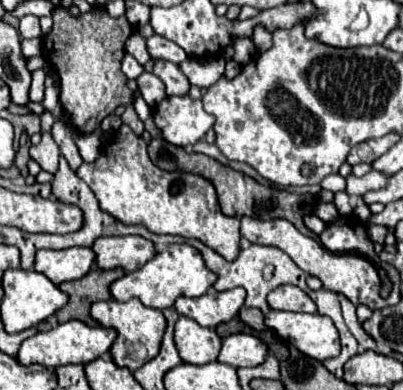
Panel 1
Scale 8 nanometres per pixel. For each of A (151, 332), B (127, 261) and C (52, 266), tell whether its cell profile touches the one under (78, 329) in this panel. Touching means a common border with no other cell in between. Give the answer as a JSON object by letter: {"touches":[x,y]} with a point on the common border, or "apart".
{"A":{"touches":[114,339]},"B":"apart","C":"apart"}

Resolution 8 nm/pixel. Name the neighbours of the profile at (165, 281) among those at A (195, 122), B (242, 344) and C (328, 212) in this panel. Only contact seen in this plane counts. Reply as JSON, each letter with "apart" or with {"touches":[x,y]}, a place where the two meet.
{"A":"apart","B":"apart","C":"apart"}

